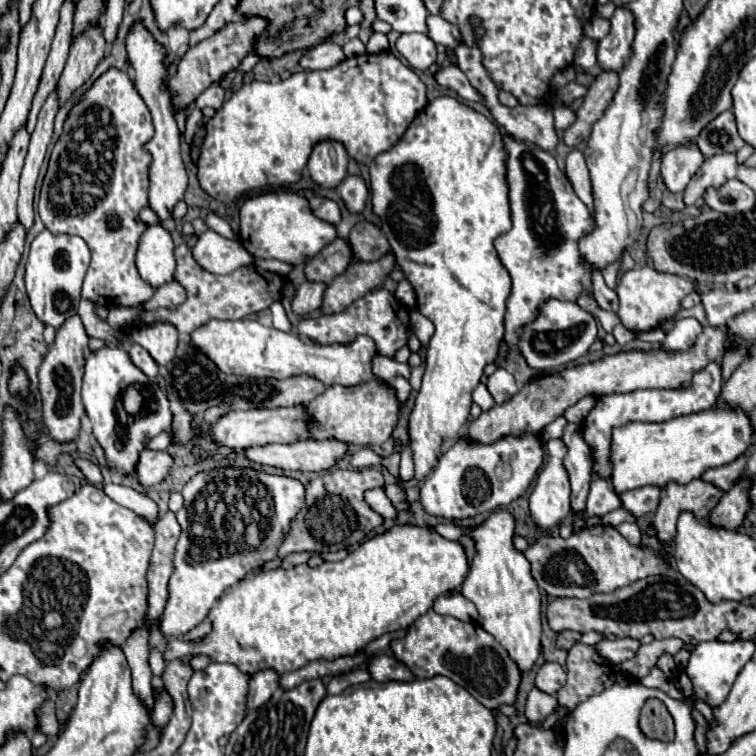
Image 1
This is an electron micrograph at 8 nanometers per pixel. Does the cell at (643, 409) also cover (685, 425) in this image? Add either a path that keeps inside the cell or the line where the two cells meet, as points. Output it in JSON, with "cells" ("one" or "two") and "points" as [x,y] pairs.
{"cells":"two","points":[[621,426],[630,422],[665,422],[672,418],[678,418],[678,416],[697,414],[698,412],[708,410]]}

